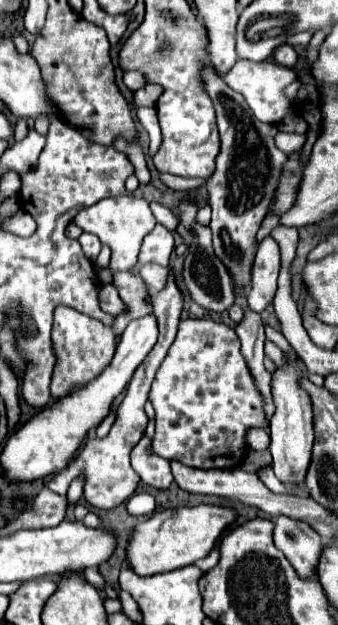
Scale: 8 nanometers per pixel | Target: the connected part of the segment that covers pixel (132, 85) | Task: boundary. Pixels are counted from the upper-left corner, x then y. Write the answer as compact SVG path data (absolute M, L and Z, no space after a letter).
M129 71L129 73L125 73L125 75L123 75L123 81L125 81L125 85L127 85L131 91L137 91L137 89L141 89L141 87L145 85L145 77L143 77L139 71Z

